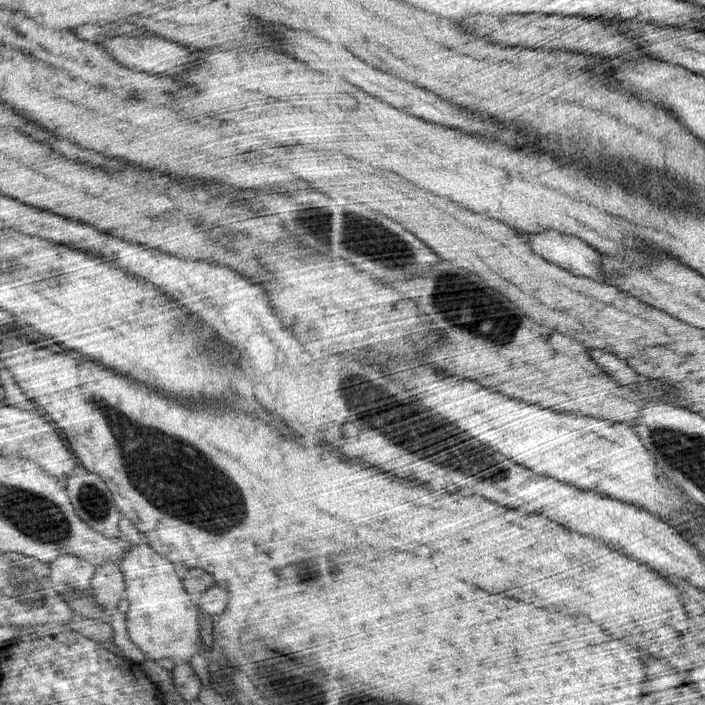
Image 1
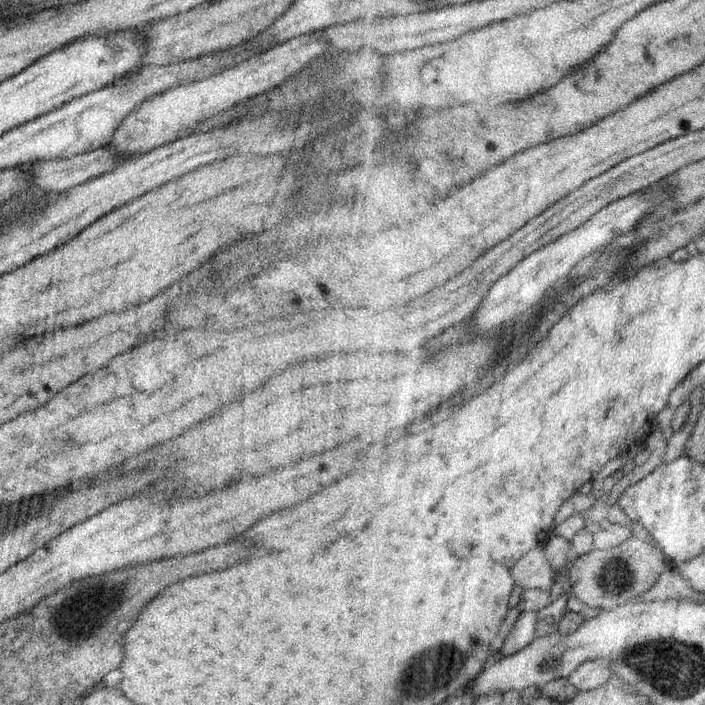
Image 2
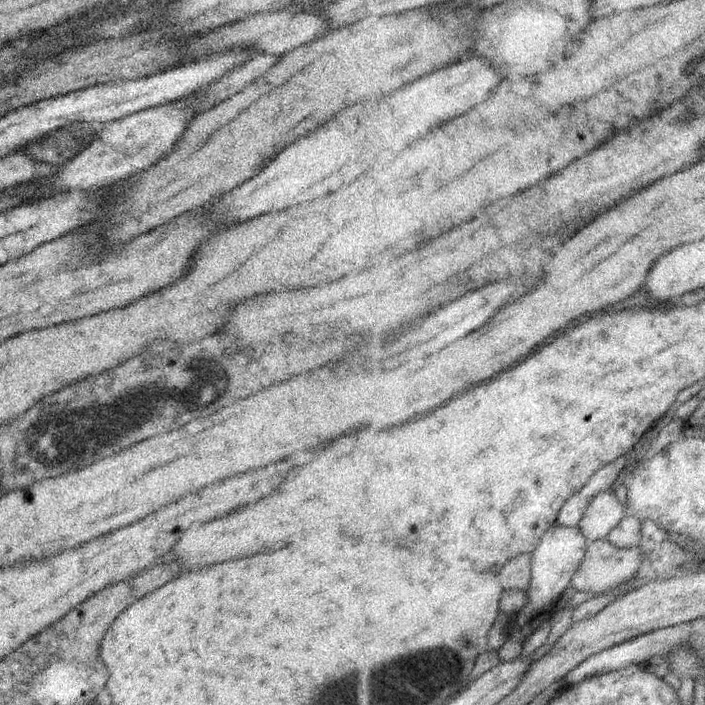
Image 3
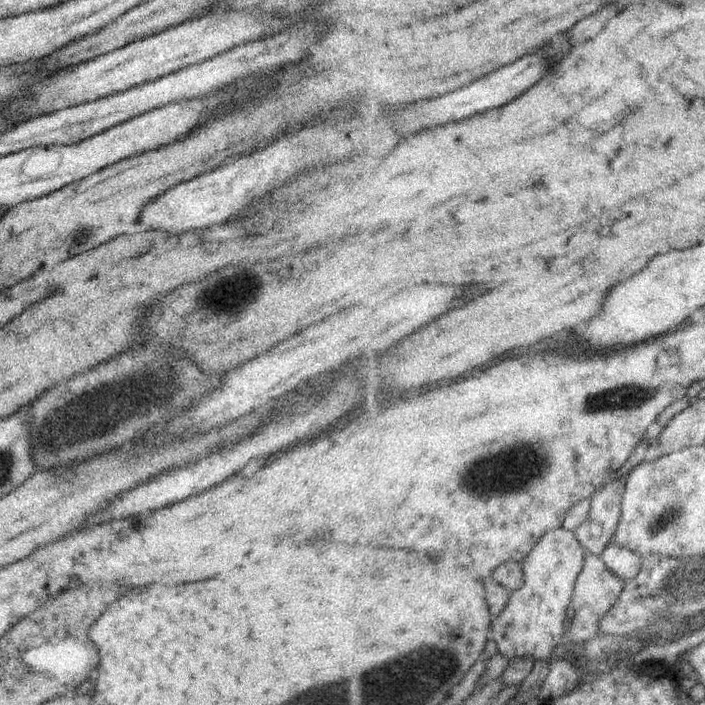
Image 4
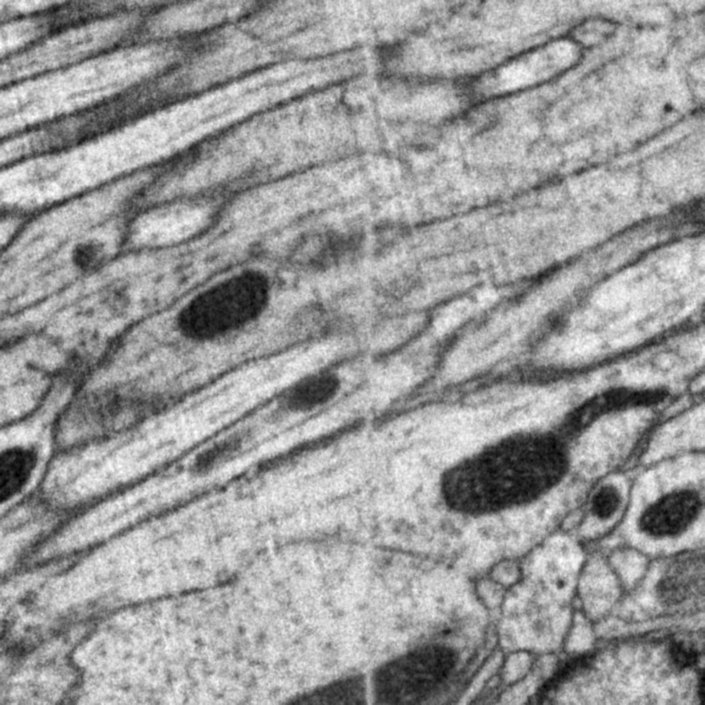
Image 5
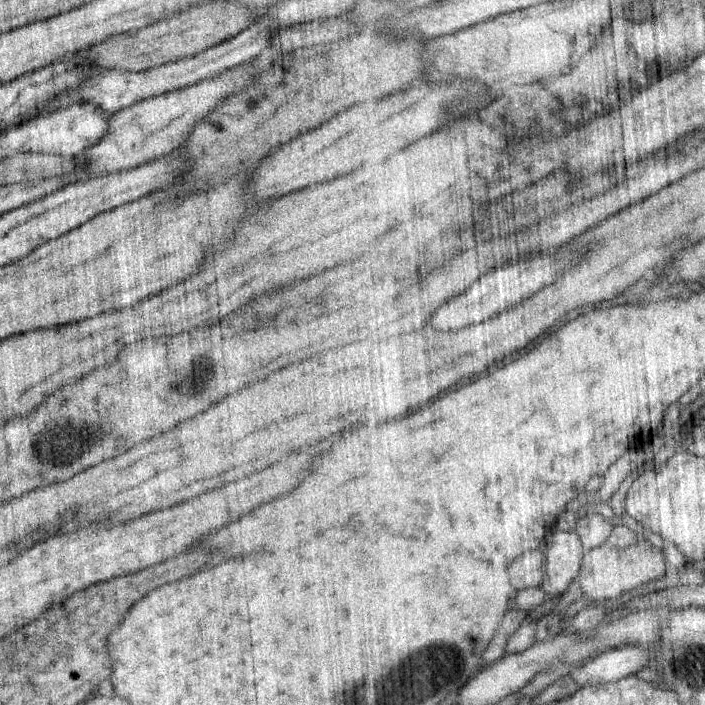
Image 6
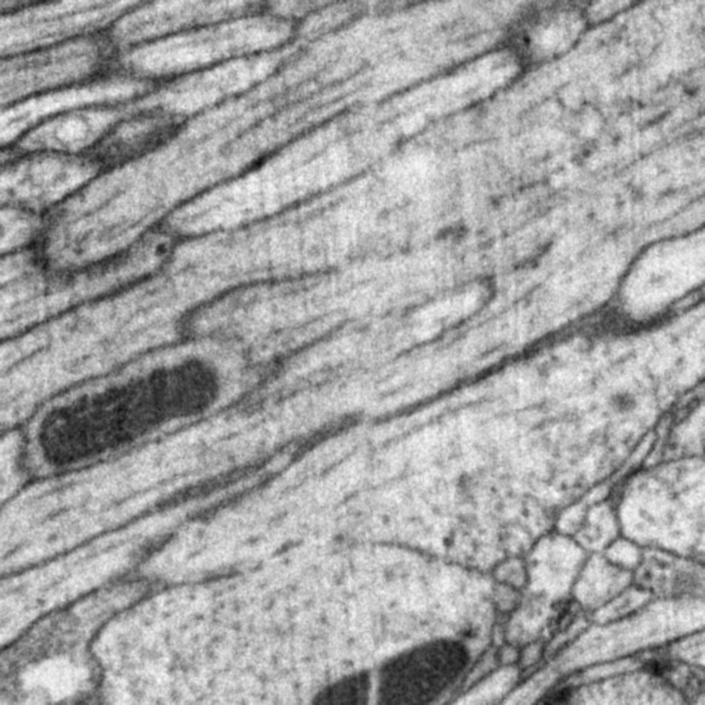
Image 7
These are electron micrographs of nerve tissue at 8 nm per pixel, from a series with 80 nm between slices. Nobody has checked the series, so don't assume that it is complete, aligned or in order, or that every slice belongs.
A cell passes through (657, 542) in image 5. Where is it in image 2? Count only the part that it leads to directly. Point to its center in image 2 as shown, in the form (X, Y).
(687, 509)

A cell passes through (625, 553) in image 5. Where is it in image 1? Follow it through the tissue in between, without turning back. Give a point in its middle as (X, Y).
(69, 576)

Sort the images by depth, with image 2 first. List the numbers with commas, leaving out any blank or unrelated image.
2, 6, 3, 7, 4, 5, 1

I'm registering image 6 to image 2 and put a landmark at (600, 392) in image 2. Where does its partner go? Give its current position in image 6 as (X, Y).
(601, 397)

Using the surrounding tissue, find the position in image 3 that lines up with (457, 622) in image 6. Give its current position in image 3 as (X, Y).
(454, 629)

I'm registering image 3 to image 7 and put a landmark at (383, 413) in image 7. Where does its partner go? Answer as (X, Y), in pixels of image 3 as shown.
(392, 419)

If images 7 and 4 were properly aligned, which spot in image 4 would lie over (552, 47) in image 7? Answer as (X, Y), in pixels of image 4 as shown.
(545, 61)

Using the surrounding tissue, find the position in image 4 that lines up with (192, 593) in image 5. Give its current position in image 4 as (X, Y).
(183, 588)

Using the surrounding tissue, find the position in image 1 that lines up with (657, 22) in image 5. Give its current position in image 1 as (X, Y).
(40, 23)

